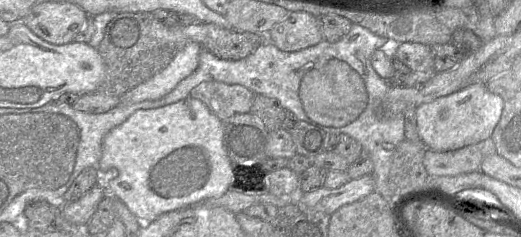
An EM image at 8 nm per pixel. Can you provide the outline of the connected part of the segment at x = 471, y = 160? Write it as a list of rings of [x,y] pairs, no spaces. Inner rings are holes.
[[[490,137],[453,151],[427,149],[423,162],[429,176],[455,176],[480,171],[483,159],[495,153],[496,147]]]

